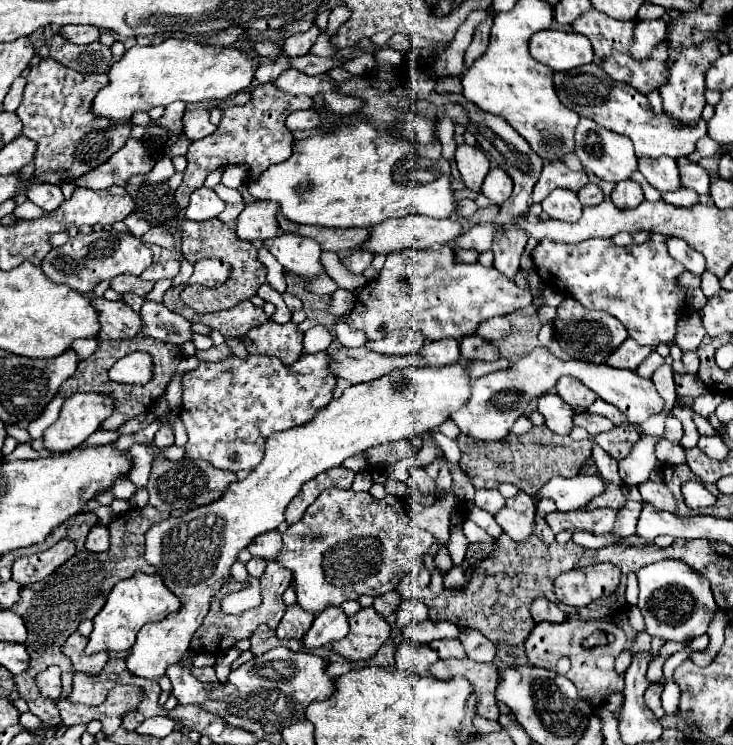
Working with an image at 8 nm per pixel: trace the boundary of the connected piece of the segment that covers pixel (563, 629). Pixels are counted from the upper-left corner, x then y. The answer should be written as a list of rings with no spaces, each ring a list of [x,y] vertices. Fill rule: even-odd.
[[[577,616],[567,618],[561,624],[539,622],[525,640],[525,652],[533,666],[555,670],[557,660],[561,656],[569,656],[571,670],[567,672],[567,678],[577,686],[579,696],[593,708],[605,706],[607,696],[623,692],[623,678],[615,672],[613,666],[615,658],[623,652],[625,646],[627,646],[627,636],[613,622],[599,622],[599,620],[583,622]]]

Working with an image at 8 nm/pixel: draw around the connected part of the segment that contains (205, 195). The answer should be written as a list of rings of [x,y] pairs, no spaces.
[[[203,186],[191,194],[185,216],[189,220],[211,220],[219,216],[223,210],[225,210],[225,202],[219,200],[211,188]]]

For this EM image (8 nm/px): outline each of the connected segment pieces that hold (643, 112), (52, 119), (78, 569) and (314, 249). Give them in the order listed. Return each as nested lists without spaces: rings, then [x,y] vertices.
[[[595,64],[579,66],[579,68],[573,68],[567,72],[555,72],[553,86],[555,86],[555,92],[561,100],[561,104],[567,106],[569,110],[577,112],[579,116],[587,116],[587,118],[595,120],[599,126],[603,126],[611,132],[629,136],[635,146],[637,156],[651,156],[651,158],[689,156],[691,152],[695,152],[695,142],[707,134],[705,120],[699,120],[699,124],[695,128],[685,128],[685,126],[679,126],[677,122],[673,122],[667,114],[655,116],[649,106],[649,100],[645,96],[635,92],[629,84],[609,78]]]
[[[45,58],[39,66],[31,68],[17,116],[23,122],[23,134],[37,142],[37,174],[47,170],[71,170],[71,174],[85,174],[125,146],[131,134],[131,122],[119,124],[91,112],[93,98],[107,84],[107,74],[79,74],[51,58]]]
[[[145,506],[145,508],[133,508],[127,510],[125,514],[117,516],[117,520],[113,520],[109,524],[111,530],[111,548],[103,553],[90,553],[87,550],[77,552],[73,558],[69,558],[63,566],[59,566],[51,576],[47,576],[41,582],[29,584],[21,588],[21,598],[19,604],[15,604],[11,610],[15,614],[19,614],[27,626],[27,652],[31,656],[29,660],[29,668],[23,674],[13,676],[17,690],[21,694],[21,698],[27,700],[29,710],[43,722],[43,726],[59,726],[59,710],[55,710],[55,704],[43,696],[31,696],[31,684],[33,678],[45,670],[51,664],[57,664],[63,674],[61,674],[61,682],[63,682],[63,696],[67,696],[71,692],[71,680],[73,680],[73,666],[71,660],[61,652],[63,642],[69,638],[69,634],[73,634],[77,630],[77,624],[85,618],[95,618],[95,614],[103,608],[107,594],[111,592],[113,584],[129,578],[133,572],[145,572],[145,574],[155,574],[155,566],[147,564],[143,554],[145,554],[145,532],[157,524],[159,520],[168,519],[170,517],[180,517],[187,513],[189,509],[172,510],[170,512],[161,512],[155,510],[153,506]]]
[[[281,234],[263,242],[285,270],[291,270],[299,276],[317,276],[323,272],[319,262],[321,248],[313,238],[303,238],[297,234]]]

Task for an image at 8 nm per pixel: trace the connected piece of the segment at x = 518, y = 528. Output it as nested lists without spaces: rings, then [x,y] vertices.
[[[525,492],[509,498],[505,508],[495,514],[497,524],[509,534],[513,540],[523,542],[535,532],[535,504],[533,498]]]

